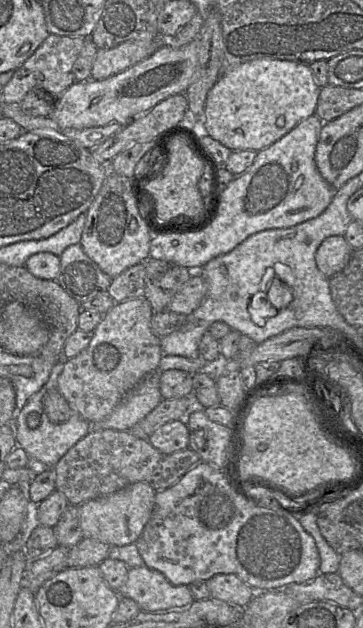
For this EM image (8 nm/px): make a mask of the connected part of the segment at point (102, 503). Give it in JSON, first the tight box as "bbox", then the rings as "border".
{"bbox":[78,481,156,546],"border":[[[140,481],[110,495],[88,500],[78,505],[79,523],[84,537],[110,546],[126,546],[135,543],[151,517],[156,493],[150,483]]]}

